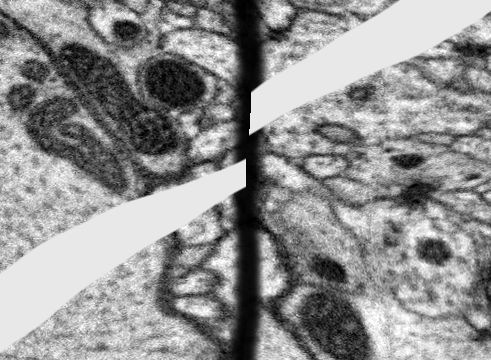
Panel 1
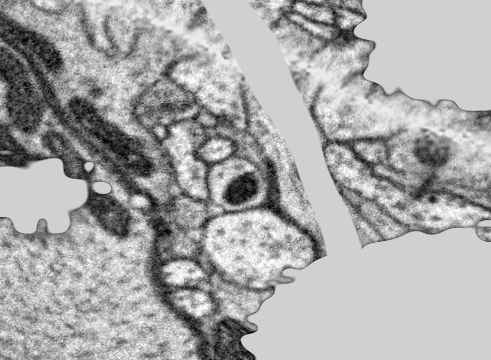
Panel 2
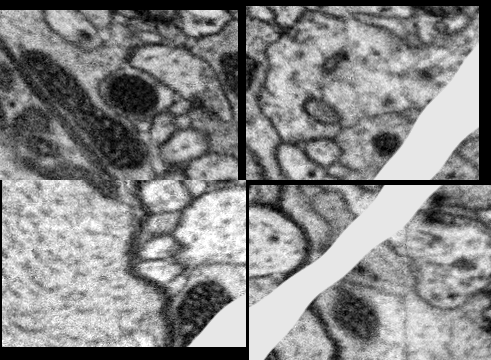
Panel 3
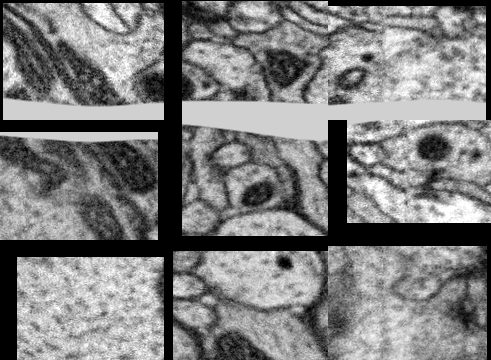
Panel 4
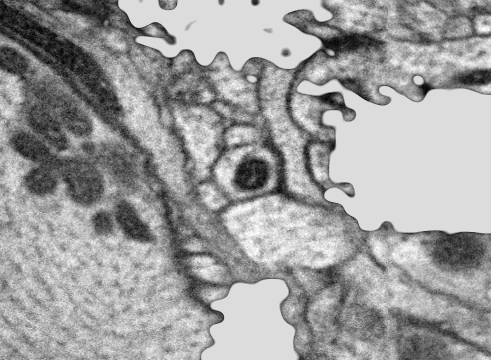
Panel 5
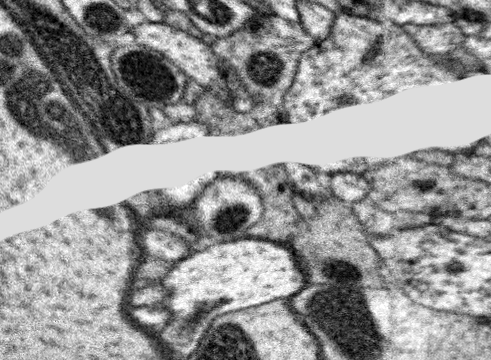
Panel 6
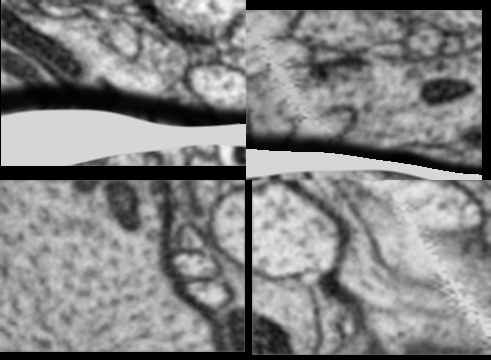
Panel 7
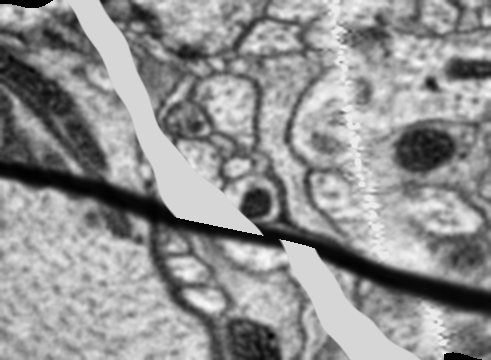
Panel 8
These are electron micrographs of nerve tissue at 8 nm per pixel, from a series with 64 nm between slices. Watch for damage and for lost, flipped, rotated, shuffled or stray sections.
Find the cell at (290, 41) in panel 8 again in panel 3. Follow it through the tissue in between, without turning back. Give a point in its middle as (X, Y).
(201, 14)

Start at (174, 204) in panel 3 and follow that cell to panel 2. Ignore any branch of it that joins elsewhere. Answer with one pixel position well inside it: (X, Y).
(186, 212)

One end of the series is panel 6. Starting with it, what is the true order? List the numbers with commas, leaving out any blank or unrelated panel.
6, 1, 3, 4, 2, 7, 8, 5

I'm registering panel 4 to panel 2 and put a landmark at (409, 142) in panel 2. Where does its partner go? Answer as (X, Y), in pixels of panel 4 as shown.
(409, 143)

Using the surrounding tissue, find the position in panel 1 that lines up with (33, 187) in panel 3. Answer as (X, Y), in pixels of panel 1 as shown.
(42, 188)

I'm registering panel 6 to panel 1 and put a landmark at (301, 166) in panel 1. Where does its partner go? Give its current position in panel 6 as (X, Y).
(332, 185)

